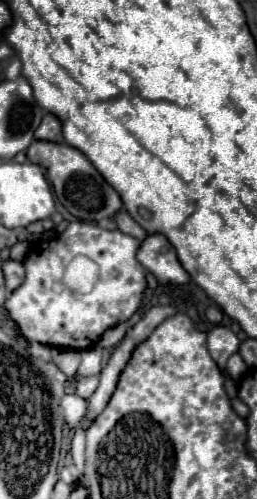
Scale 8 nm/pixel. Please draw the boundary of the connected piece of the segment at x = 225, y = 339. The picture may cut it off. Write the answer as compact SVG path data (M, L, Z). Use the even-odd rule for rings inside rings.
M215 325L207 333L207 347L209 347L209 353L211 353L216 363L220 367L224 367L226 359L238 351L239 339L237 339L237 335L229 327Z

